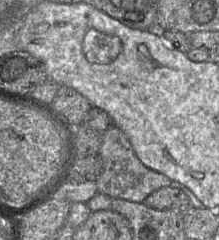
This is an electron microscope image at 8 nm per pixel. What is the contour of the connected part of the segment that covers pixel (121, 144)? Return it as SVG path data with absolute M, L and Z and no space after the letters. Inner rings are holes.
M114 125L103 132L98 153L102 158L102 172L96 180L98 192L108 195L112 199L144 202L153 191L171 184L172 180L166 175L146 167L140 161L127 136Z

